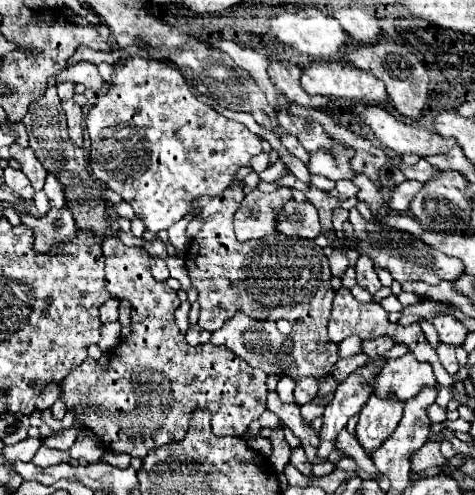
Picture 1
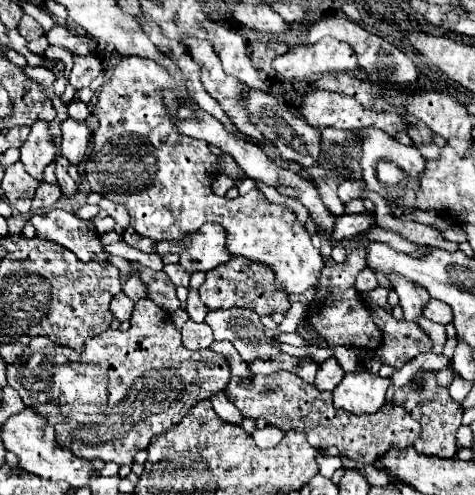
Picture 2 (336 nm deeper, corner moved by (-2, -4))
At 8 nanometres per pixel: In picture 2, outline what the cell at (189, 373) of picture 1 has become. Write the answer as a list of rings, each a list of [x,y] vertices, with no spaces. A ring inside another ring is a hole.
[[[139,299],[135,303],[129,323],[131,327],[125,333],[109,329],[89,339],[81,355],[69,347],[55,345],[47,337],[33,337],[19,361],[7,365],[9,385],[21,395],[25,405],[49,417],[57,443],[77,457],[103,459],[117,465],[133,465],[135,453],[147,449],[151,437],[157,437],[165,429],[177,425],[179,419],[183,419],[183,415],[187,415],[187,411],[195,403],[209,399],[219,391],[225,391],[231,379],[227,359],[211,347],[197,351],[187,349],[181,341],[181,331],[175,327],[171,315],[151,299]]]

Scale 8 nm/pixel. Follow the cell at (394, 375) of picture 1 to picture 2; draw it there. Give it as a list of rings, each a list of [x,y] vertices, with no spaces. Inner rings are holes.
[[[371,371],[345,373],[343,381],[335,387],[335,407],[347,409],[349,413],[375,413],[383,403],[391,377],[381,377]]]

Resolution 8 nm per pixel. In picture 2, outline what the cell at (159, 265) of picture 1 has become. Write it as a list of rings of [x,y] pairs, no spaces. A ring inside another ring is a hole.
[[[165,265],[163,271],[169,275],[171,283],[175,283],[175,285],[183,285],[183,287],[189,285],[189,273],[187,273],[181,265]]]

